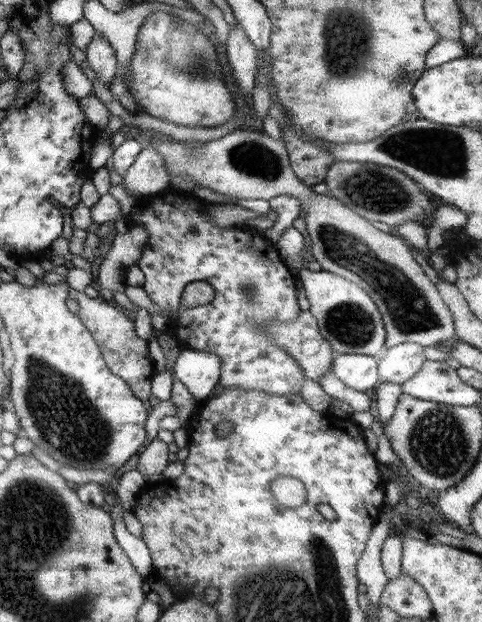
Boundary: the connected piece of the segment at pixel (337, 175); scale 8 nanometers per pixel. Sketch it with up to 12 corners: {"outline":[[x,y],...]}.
{"outline":[[336,161],[329,196],[385,229],[435,210],[393,168]]}

